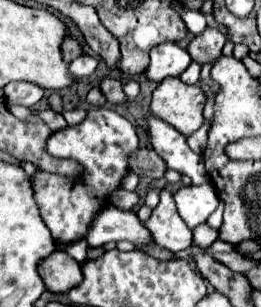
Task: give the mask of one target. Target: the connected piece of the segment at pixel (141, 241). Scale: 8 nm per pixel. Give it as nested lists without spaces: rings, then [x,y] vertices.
[[[108,204],[104,210],[100,210],[100,214],[96,214],[96,222],[92,222],[92,230],[88,230],[84,240],[88,246],[102,246],[112,240],[128,240],[136,248],[142,248],[152,242],[152,234],[142,226],[134,212]]]

